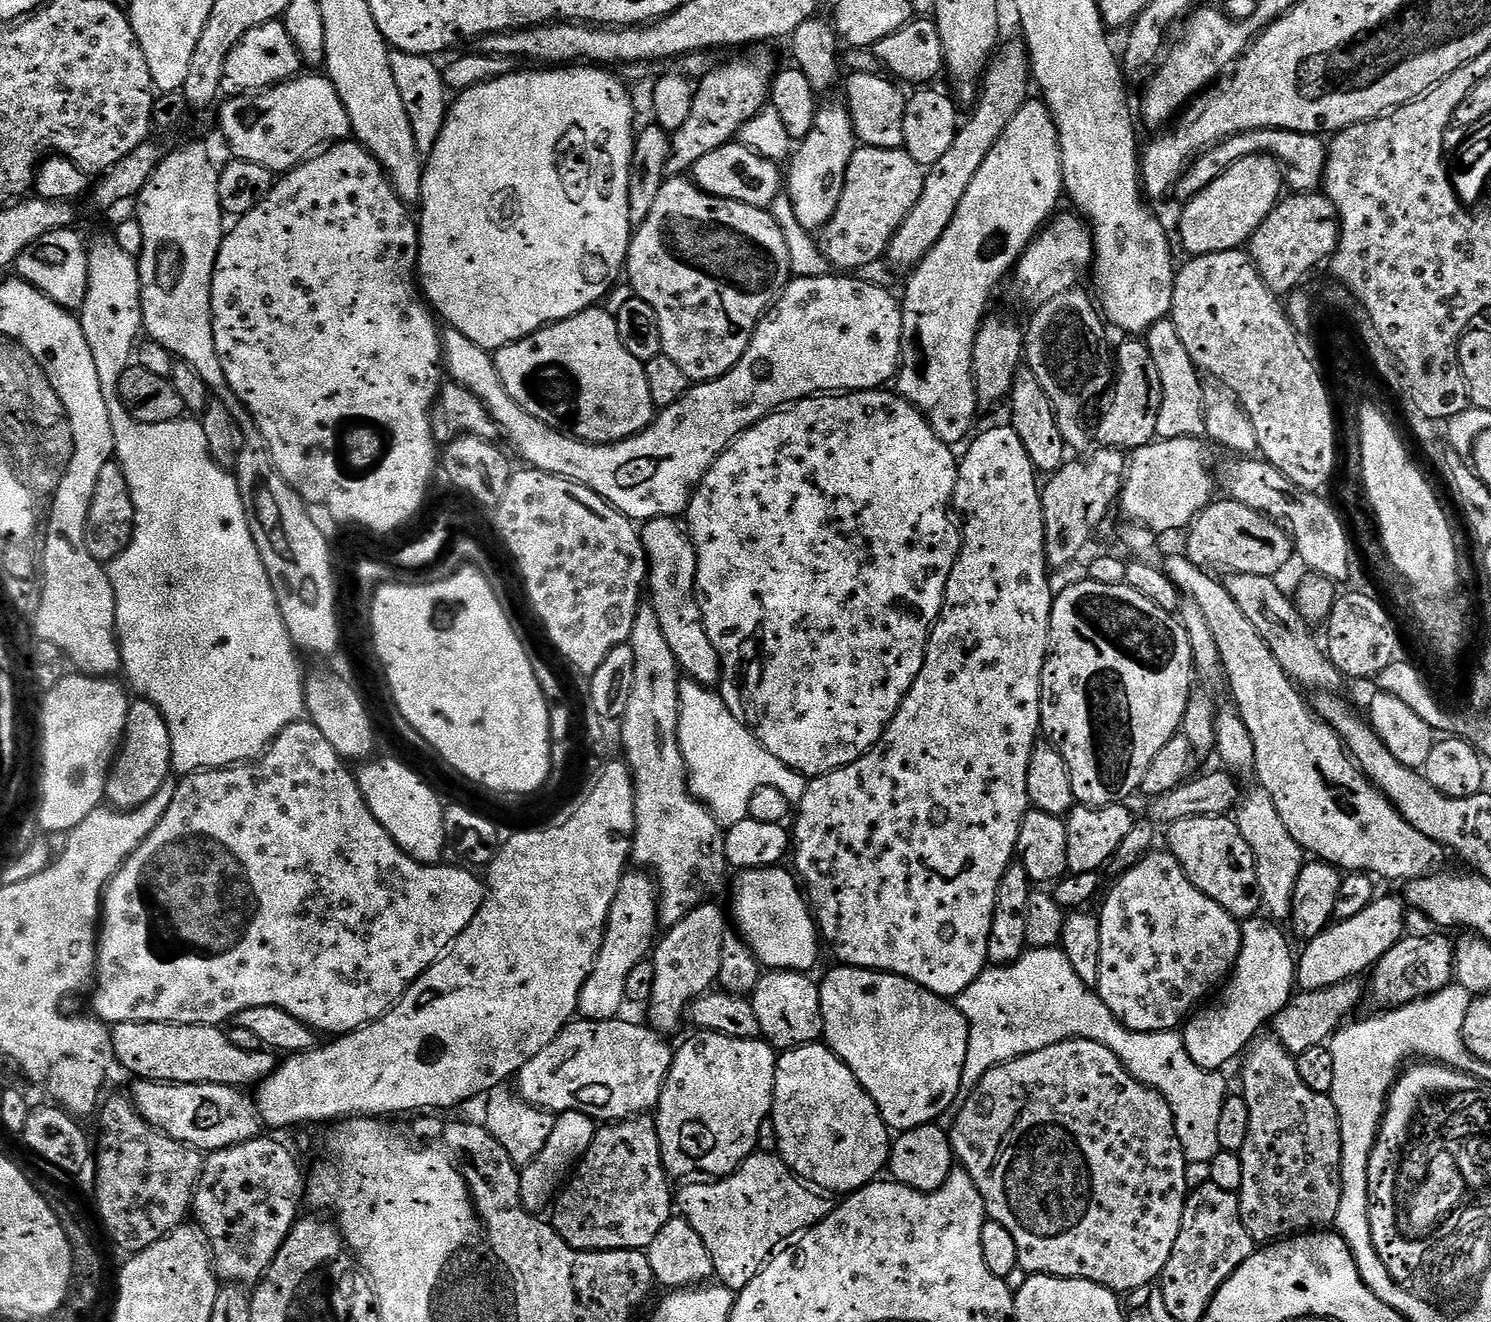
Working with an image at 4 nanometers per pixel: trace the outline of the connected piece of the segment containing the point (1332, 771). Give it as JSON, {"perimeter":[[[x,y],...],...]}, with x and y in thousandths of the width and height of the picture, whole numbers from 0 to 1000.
{"perimeter":[[[796,420],[786,421],[779,430],[783,433],[784,438],[789,442],[789,446],[793,449],[801,458],[803,458],[803,461],[806,461],[806,464],[809,467],[810,472],[812,474],[812,480],[814,480],[814,486],[817,486],[817,495],[818,495],[818,504],[820,511],[824,511],[824,520],[826,523],[826,530],[828,538],[831,539],[833,546],[836,546],[836,552],[838,552],[838,558],[841,558],[841,587],[843,587],[844,595],[849,598],[849,601],[852,601],[852,604],[854,607],[854,613],[857,613],[857,619],[860,619],[860,623],[863,624],[863,628],[865,628],[865,634],[868,634],[868,637],[871,637],[871,640],[874,641],[878,648],[882,649],[883,651],[893,654],[895,657],[901,658],[902,660],[913,660],[920,661],[921,663],[926,663],[928,666],[942,666],[941,667],[946,667],[953,666],[954,663],[959,663],[966,659],[966,657],[968,654],[968,648],[970,648],[970,642],[964,637],[962,637],[959,634],[956,634],[956,631],[951,631],[951,628],[948,628],[948,625],[946,625],[946,622],[943,622],[943,619],[940,619],[940,616],[938,616],[938,613],[935,610],[927,600],[924,598],[920,592],[918,592],[917,587],[909,580],[909,576],[907,574],[903,566],[899,562],[899,557],[894,553],[891,548],[888,547],[882,538],[874,530],[873,521],[870,520],[868,515],[860,507],[860,504],[857,501],[857,498],[854,498],[854,495],[852,495],[852,489],[849,489],[849,486],[846,486],[846,480],[844,480],[844,477],[841,477],[841,474],[838,470],[838,467],[836,467],[836,464],[833,464],[833,461],[830,459],[830,455],[828,455],[828,452],[825,452],[825,449],[822,446],[822,443],[818,438],[816,439],[812,432],[805,430],[797,424]]]}

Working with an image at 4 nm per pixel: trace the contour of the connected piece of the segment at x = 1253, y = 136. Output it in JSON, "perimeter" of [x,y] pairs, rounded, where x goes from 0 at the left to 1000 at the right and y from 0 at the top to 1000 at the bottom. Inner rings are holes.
{"perimeter":[[[847,97],[846,98],[840,98],[838,100],[831,100],[830,101],[821,106],[819,109],[816,109],[813,112],[805,115],[791,132],[791,137],[789,138],[787,148],[791,151],[791,153],[800,151],[814,135],[820,135],[828,123],[833,123],[834,120],[839,118],[853,118],[856,123],[864,127],[867,131],[863,131],[863,139],[864,139],[867,146],[883,145],[886,141],[888,135],[888,124],[891,122],[891,113],[889,107],[885,102],[879,103],[875,100],[866,100],[865,98],[857,98],[856,97]]]}

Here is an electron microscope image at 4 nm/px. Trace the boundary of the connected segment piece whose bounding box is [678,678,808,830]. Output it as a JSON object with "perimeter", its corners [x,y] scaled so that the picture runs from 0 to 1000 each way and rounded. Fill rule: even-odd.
{"perimeter":[[[461,513],[456,515],[455,561],[461,580],[461,596],[486,628],[502,620],[503,604],[508,598],[524,598],[529,605],[536,607],[542,597],[540,588],[522,576],[516,567],[507,561],[502,550],[490,540],[482,523],[471,520]]]}

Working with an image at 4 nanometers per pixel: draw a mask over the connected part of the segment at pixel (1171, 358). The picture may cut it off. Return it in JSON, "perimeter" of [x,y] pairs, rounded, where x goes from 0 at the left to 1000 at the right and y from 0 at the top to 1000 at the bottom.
{"perimeter":[[[785,241],[778,242],[769,252],[769,259],[771,265],[771,271],[774,271],[774,277],[777,280],[777,286],[779,289],[779,304],[777,313],[776,331],[779,333],[789,331],[807,331],[809,328],[808,318],[808,295],[806,282],[798,271],[795,262],[793,262],[793,255],[790,253],[790,247]]]}

